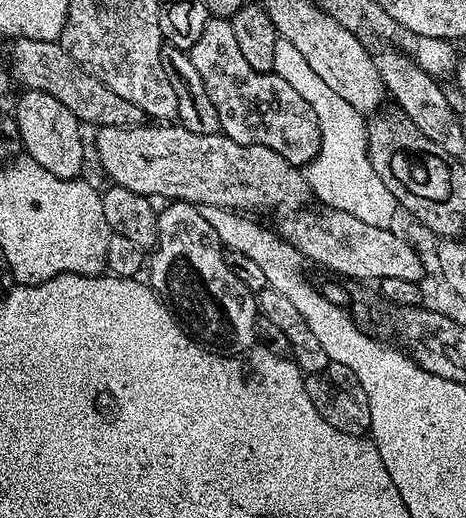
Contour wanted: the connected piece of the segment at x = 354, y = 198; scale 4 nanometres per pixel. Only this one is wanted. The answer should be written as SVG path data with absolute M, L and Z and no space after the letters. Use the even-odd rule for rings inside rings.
M277 38L274 45L272 71L286 81L290 81L290 85L294 85L295 91L301 97L306 97L306 101L310 101L310 109L314 109L314 113L318 113L321 151L316 154L310 164L310 186L313 196L329 207L336 207L340 211L358 217L358 221L366 221L366 225L391 228L393 226L392 218L395 217L396 211L398 212L394 193L390 193L390 189L386 189L382 177L378 177L378 173L372 171L367 158L348 159L345 163L340 160L340 154L343 151L356 151L359 147L360 150L367 148L368 129L365 116L358 114L354 105L346 105L346 101L342 101L342 97L338 97L338 93L334 93L334 89L329 89L323 83L322 77L318 77L318 73L314 73L314 69L310 69L310 65L306 65L302 53L298 53L298 49L294 49L294 45L290 45L290 41Z

